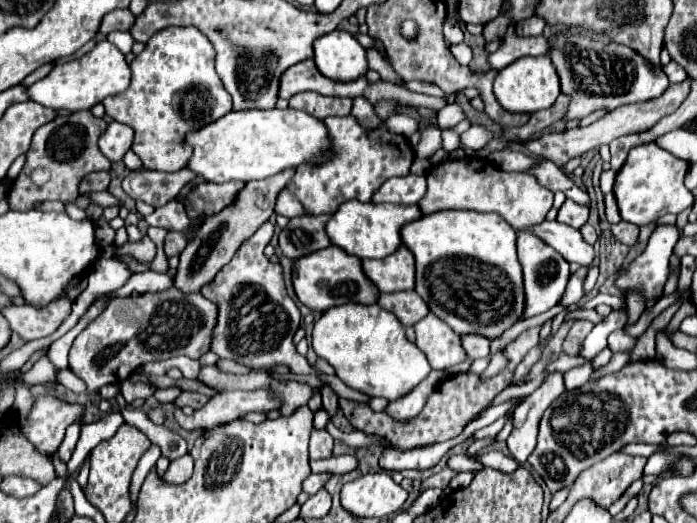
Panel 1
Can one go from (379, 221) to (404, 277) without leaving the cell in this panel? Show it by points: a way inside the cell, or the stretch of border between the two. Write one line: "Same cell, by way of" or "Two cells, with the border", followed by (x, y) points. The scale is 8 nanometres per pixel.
Two cells, with the border (362, 261), (365, 261), (366, 259), (386, 258), (387, 256), (391, 256), (391, 254), (397, 252), (397, 250), (403, 245)

